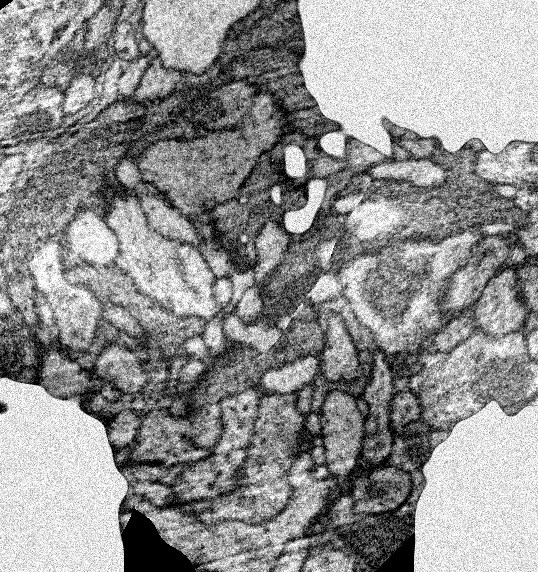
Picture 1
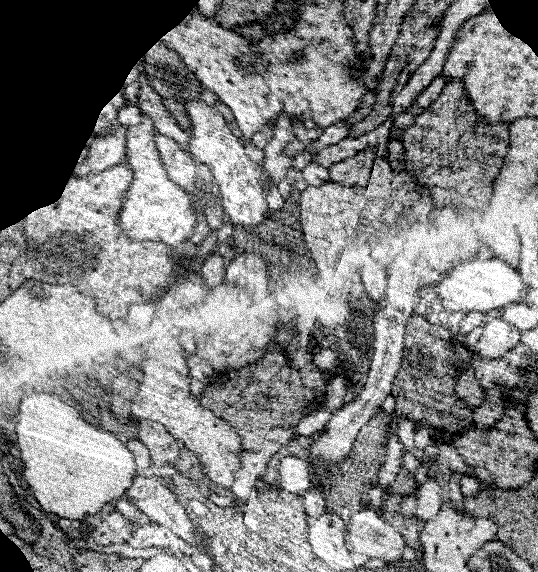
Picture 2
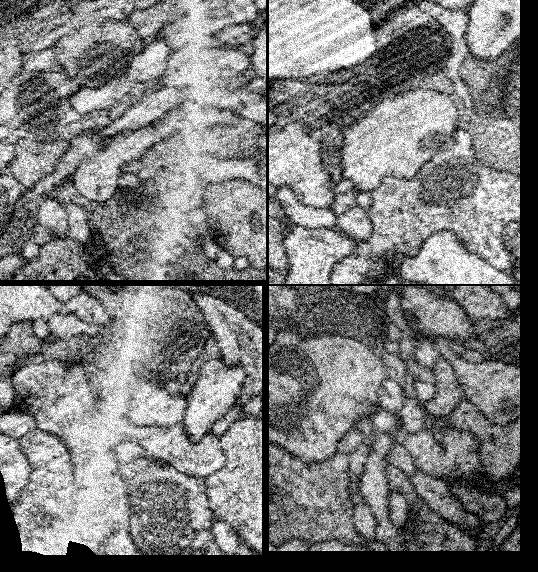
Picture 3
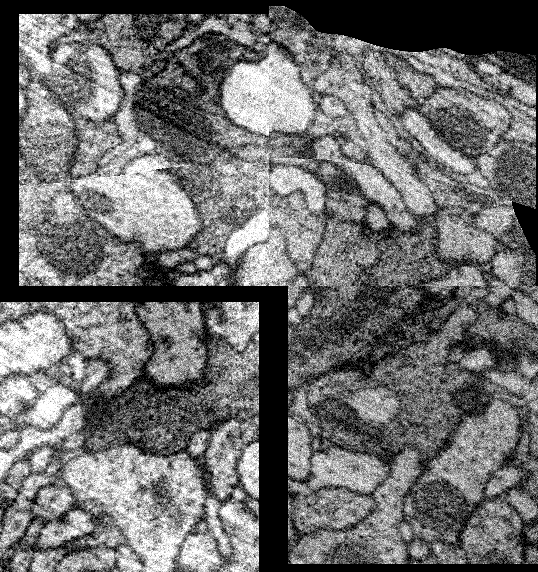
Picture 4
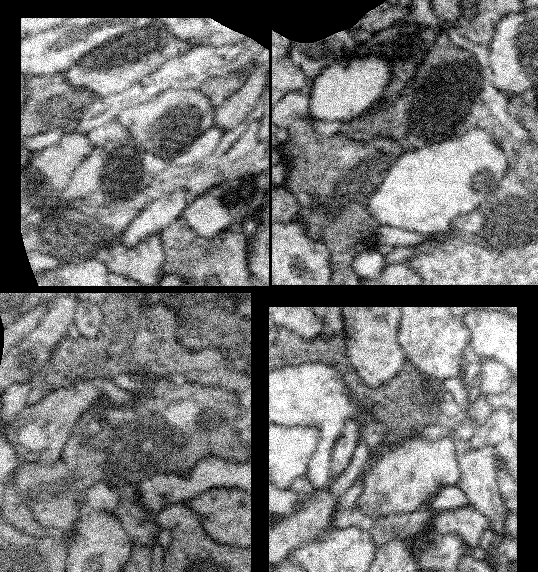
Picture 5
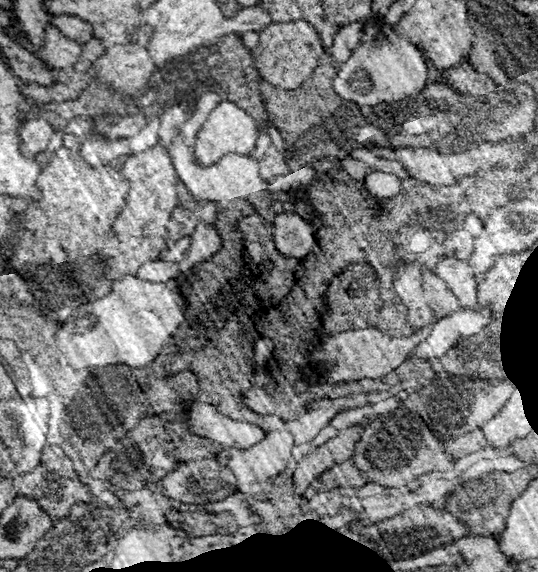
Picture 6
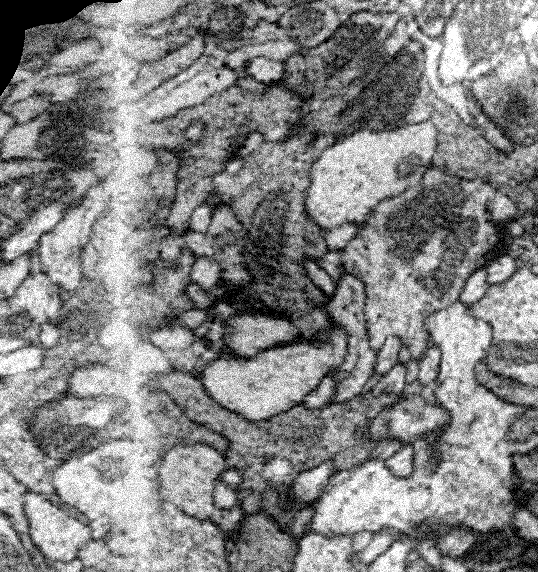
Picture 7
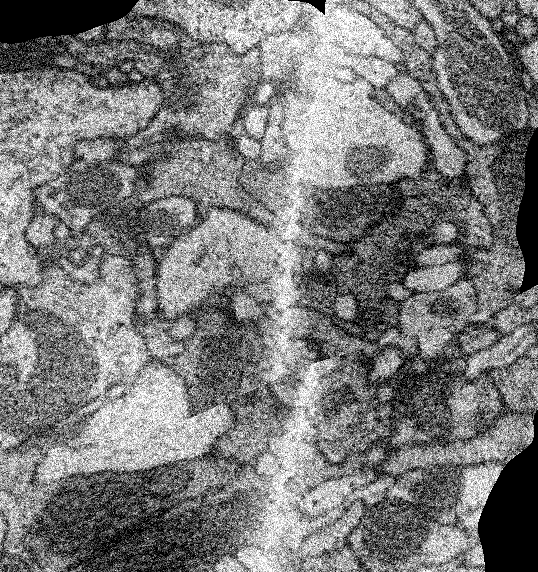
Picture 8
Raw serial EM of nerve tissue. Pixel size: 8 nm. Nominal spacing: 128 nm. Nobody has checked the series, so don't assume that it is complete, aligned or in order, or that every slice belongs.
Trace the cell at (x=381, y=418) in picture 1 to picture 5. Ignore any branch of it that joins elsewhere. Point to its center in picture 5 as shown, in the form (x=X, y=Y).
(x=343, y=453)

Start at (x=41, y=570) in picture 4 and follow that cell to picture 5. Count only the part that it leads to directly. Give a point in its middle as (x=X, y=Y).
(x=472, y=524)

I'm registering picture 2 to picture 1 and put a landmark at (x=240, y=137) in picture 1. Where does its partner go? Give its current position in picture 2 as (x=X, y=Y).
(x=178, y=422)

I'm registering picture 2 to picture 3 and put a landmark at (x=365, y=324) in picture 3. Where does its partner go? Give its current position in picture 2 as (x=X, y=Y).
(x=283, y=225)

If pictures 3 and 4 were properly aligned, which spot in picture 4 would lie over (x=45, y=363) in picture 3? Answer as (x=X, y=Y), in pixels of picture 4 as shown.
(x=498, y=399)

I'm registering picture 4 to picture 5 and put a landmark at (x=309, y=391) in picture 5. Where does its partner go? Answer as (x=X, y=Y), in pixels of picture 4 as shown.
(x=243, y=405)

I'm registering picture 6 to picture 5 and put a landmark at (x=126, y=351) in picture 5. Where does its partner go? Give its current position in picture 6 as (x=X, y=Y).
(x=420, y=217)

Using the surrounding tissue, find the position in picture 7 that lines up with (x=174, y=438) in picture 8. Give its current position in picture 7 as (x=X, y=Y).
(x=335, y=168)

